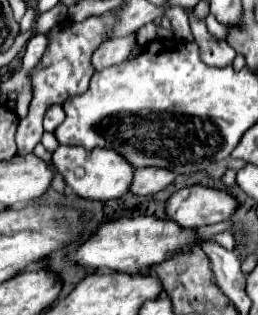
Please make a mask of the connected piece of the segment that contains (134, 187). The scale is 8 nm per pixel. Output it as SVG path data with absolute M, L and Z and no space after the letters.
M138 168L134 172L134 182L130 184L130 192L138 196L148 196L164 190L174 180L174 174L164 168Z

